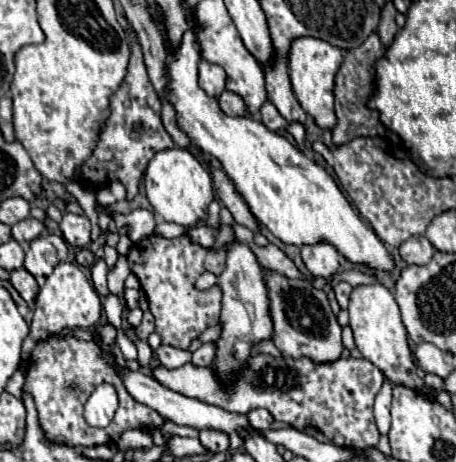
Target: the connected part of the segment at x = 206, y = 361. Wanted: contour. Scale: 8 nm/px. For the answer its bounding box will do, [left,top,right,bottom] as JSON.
[191,343,215,367]

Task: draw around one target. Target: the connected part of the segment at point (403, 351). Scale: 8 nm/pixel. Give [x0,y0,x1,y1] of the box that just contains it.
[349,283,425,391]

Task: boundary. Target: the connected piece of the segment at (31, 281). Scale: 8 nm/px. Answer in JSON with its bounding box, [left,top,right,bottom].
[11,269,39,305]

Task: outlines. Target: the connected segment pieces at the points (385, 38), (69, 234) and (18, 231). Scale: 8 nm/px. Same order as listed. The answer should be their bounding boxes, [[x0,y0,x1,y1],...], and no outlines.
[[379,3,397,47],[59,213,91,247],[11,217,43,243]]

